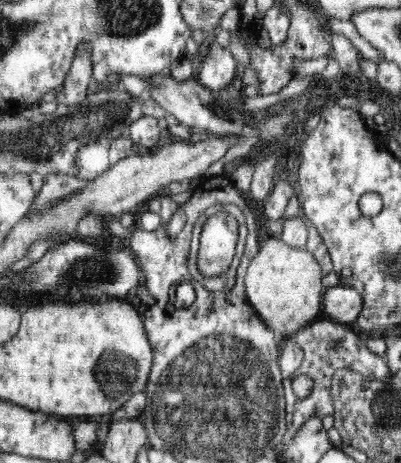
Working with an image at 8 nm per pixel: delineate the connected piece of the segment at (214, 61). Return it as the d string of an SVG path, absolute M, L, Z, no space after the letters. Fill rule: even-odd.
M209 40L208 51L201 63L199 82L212 91L220 92L228 86L235 76L237 61L231 51L219 43Z

